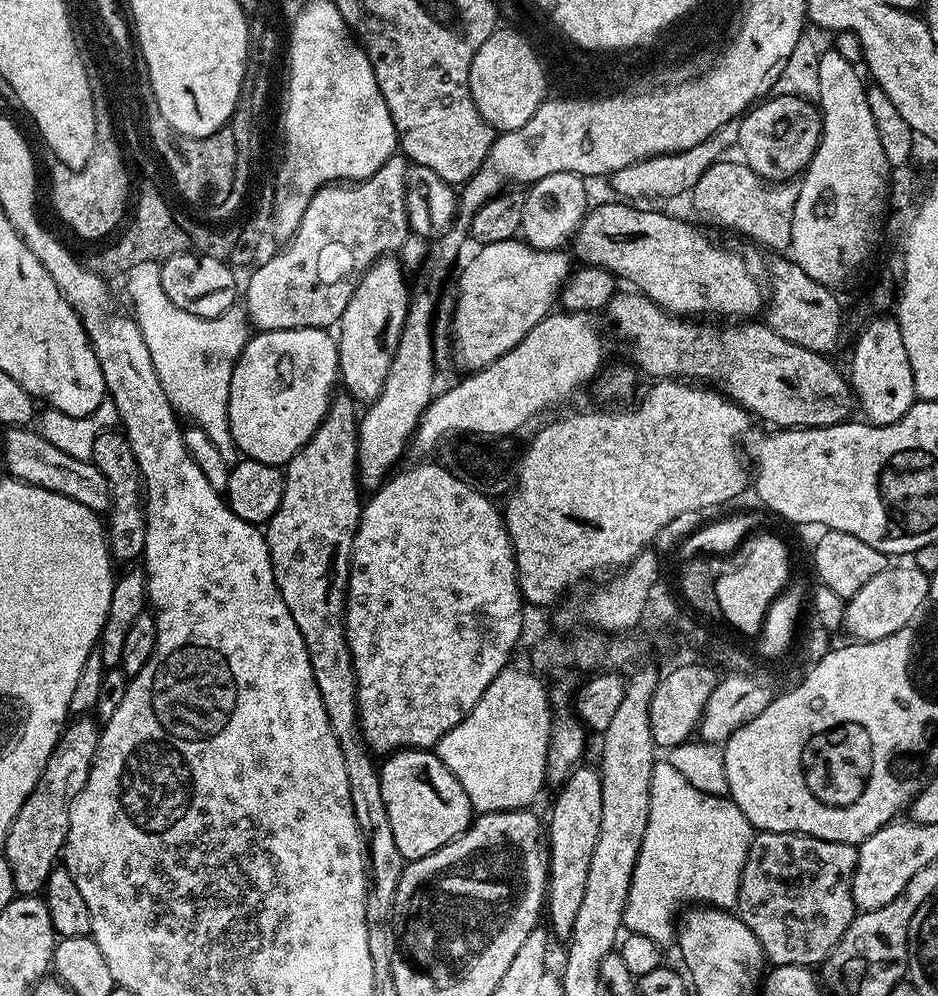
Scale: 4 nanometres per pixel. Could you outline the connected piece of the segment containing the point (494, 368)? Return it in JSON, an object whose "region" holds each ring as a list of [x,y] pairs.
{"region":[[[556,310],[544,316],[538,326],[534,326],[534,330],[530,330],[530,334],[526,334],[526,338],[518,342],[518,346],[514,346],[514,350],[490,362],[490,366],[467,373],[463,377],[465,380],[458,381],[453,388],[448,388],[441,396],[439,393],[433,398],[422,414],[420,425],[416,427],[410,441],[411,447],[416,447],[420,452],[435,453],[441,447],[440,440],[447,441],[457,434],[467,434],[472,438],[511,437],[511,432],[516,432],[523,424],[530,423],[551,404],[560,404],[563,400],[570,399],[583,384],[591,385],[605,367],[604,344],[600,341],[600,332],[592,325],[591,318],[591,315],[584,312],[565,310]]]}

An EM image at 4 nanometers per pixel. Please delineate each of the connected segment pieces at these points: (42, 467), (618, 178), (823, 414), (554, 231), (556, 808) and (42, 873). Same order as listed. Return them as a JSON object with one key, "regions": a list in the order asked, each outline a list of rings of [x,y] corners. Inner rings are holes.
{"regions":[[[[25,426],[23,428],[9,427],[5,431],[8,432],[4,436],[4,460],[8,463],[7,475],[22,480],[25,484],[38,484],[54,494],[62,494],[66,498],[86,506],[91,512],[107,513],[112,504],[112,484],[106,482],[106,474],[102,474],[102,470],[98,470],[98,466],[91,460],[74,458],[70,454],[66,454],[66,450],[58,450],[58,446],[54,446],[54,442],[47,440],[39,431],[31,432],[32,430],[31,427]]],[[[732,121],[722,126],[710,138],[704,139],[689,150],[670,152],[666,155],[652,156],[650,159],[642,159],[630,166],[623,167],[610,175],[608,183],[614,193],[624,200],[635,200],[644,196],[656,198],[674,198],[682,194],[687,195],[693,186],[700,180],[700,176],[706,172],[718,159],[721,159],[728,148],[734,148],[740,141],[740,123]]],[[[635,290],[617,291],[612,300],[606,307],[608,320],[612,323],[612,328],[616,331],[616,336],[620,340],[628,343],[628,348],[632,351],[632,356],[636,359],[635,367],[641,373],[652,376],[651,378],[679,378],[685,382],[699,382],[704,386],[711,386],[715,391],[721,392],[725,398],[733,400],[740,407],[748,411],[753,417],[756,416],[760,420],[765,420],[768,426],[776,428],[825,428],[826,426],[834,426],[835,424],[843,424],[853,415],[854,412],[854,393],[847,375],[844,376],[831,364],[829,357],[823,352],[811,352],[802,346],[794,346],[794,342],[786,342],[786,338],[782,338],[782,334],[778,334],[773,328],[769,328],[767,323],[752,324],[756,322],[701,322],[696,318],[681,318],[673,316],[671,312],[665,308],[660,308],[649,298],[649,296],[641,296]]],[[[572,172],[562,174],[546,174],[538,182],[534,182],[523,193],[522,218],[520,232],[525,244],[535,248],[537,252],[555,252],[563,249],[575,237],[576,230],[584,220],[584,213],[590,207],[588,188],[585,177],[575,176]]],[[[576,767],[563,784],[559,785],[556,801],[552,804],[552,817],[546,820],[548,850],[548,895],[546,916],[552,919],[551,931],[561,938],[572,935],[574,918],[582,907],[586,891],[586,874],[590,874],[590,858],[594,858],[594,845],[598,843],[598,830],[602,826],[602,782],[595,767]]],[[[88,714],[77,715],[65,727],[64,731],[60,733],[59,742],[56,743],[50,754],[50,762],[46,762],[46,770],[42,770],[42,778],[38,778],[38,786],[34,786],[34,790],[30,790],[30,798],[26,798],[26,802],[22,802],[22,810],[18,810],[8,831],[8,837],[2,841],[2,855],[8,860],[16,892],[21,896],[35,896],[43,893],[45,882],[58,866],[70,830],[72,803],[74,798],[78,798],[82,786],[86,786],[86,778],[90,774],[96,751],[100,746],[101,731],[101,725]]]]}

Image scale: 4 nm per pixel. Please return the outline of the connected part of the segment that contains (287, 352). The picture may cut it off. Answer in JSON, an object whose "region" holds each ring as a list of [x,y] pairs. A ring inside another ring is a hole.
{"region":[[[331,331],[256,332],[237,358],[230,380],[228,421],[236,449],[249,460],[287,465],[324,420],[339,374],[340,359]]]}

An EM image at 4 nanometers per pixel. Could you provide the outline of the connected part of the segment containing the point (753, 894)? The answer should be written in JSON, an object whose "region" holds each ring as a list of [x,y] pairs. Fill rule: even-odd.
{"region":[[[757,831],[750,842],[742,870],[735,911],[750,934],[758,938],[765,957],[773,965],[820,966],[839,944],[858,911],[852,897],[852,871],[857,845],[804,836],[801,832]]]}

